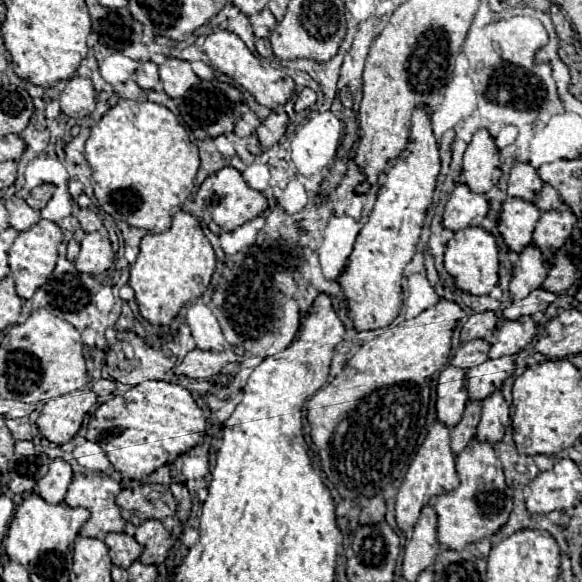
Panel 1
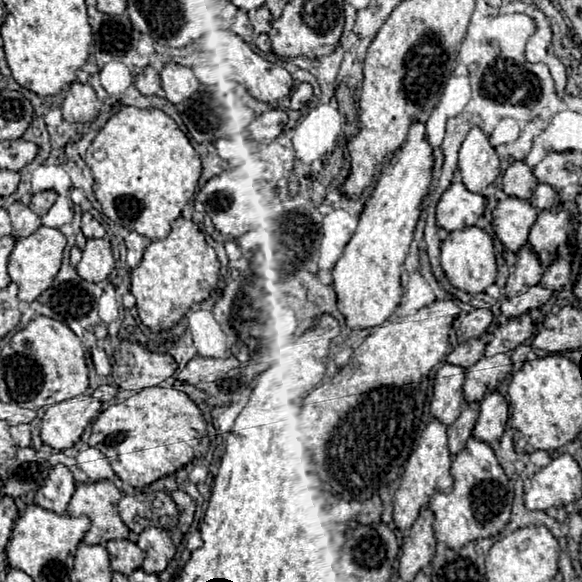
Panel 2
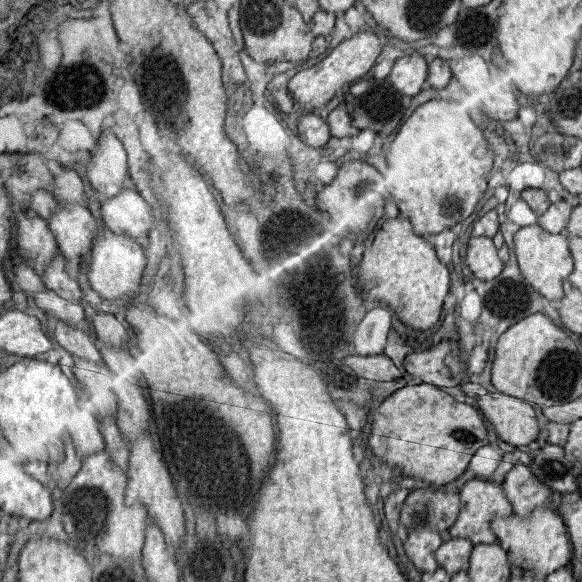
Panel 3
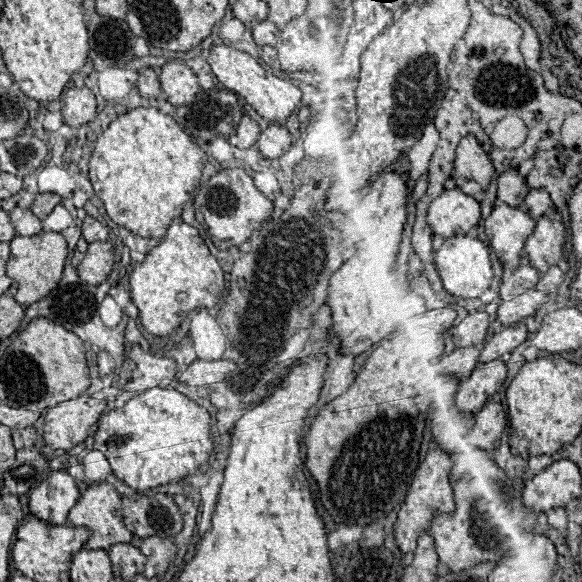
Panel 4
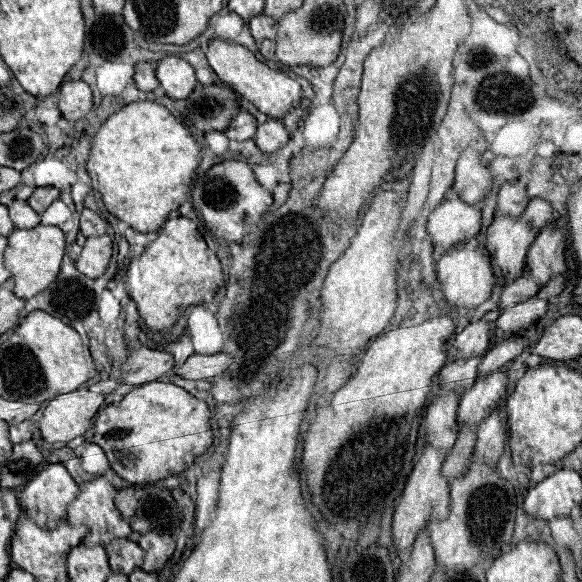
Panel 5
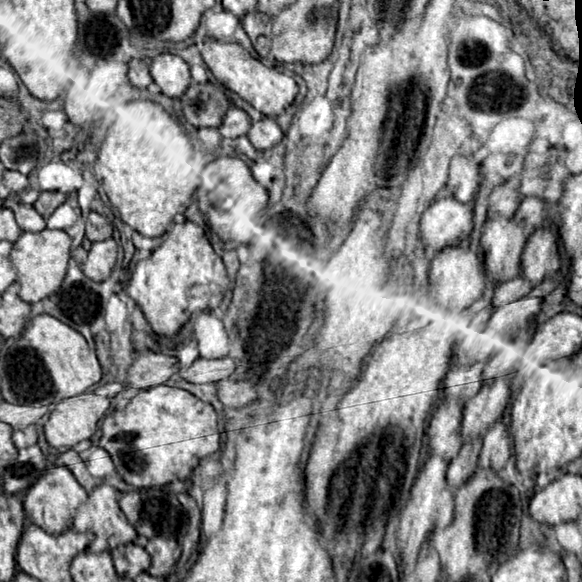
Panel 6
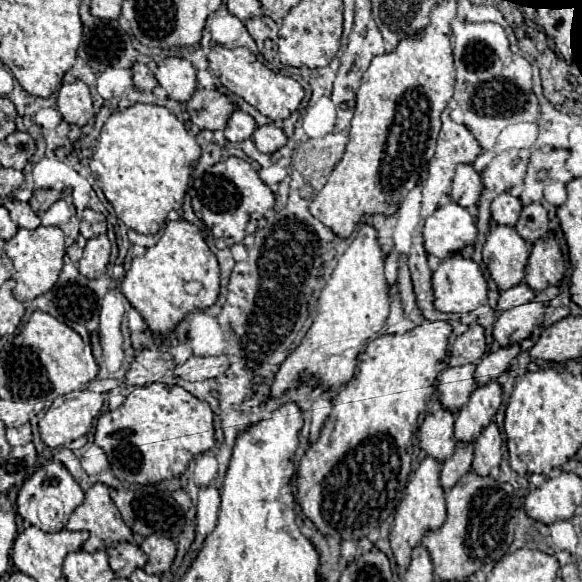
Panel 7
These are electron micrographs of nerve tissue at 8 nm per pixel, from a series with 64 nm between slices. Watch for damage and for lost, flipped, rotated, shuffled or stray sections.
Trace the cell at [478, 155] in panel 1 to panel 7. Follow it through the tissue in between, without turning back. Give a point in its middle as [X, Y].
[467, 184]

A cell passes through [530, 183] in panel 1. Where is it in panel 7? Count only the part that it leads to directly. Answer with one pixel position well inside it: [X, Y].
[505, 210]

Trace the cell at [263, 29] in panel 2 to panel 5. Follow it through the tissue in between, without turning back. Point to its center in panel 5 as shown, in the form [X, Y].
[263, 28]

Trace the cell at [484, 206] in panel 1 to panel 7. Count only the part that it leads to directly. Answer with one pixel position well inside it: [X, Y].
[452, 228]

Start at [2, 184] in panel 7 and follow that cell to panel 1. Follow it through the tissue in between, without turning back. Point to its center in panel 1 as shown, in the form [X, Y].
[5, 172]

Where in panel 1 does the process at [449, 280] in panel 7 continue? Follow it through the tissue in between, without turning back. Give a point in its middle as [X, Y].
[472, 254]

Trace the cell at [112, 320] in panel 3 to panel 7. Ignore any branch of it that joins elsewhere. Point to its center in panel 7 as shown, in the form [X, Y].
[469, 349]

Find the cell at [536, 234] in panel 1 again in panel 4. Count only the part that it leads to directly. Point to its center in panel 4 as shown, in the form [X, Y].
[545, 246]

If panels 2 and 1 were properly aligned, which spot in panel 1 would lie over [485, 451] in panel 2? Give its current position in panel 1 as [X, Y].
[487, 457]

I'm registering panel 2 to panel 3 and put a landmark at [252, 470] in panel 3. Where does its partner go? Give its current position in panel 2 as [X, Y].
[321, 462]

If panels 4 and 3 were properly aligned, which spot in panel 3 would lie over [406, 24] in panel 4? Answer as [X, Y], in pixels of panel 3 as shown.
[177, 28]

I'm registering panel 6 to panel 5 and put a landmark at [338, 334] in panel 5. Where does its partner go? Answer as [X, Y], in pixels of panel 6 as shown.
[344, 337]

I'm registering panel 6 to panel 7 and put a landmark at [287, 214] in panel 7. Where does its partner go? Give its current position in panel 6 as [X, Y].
[281, 211]

